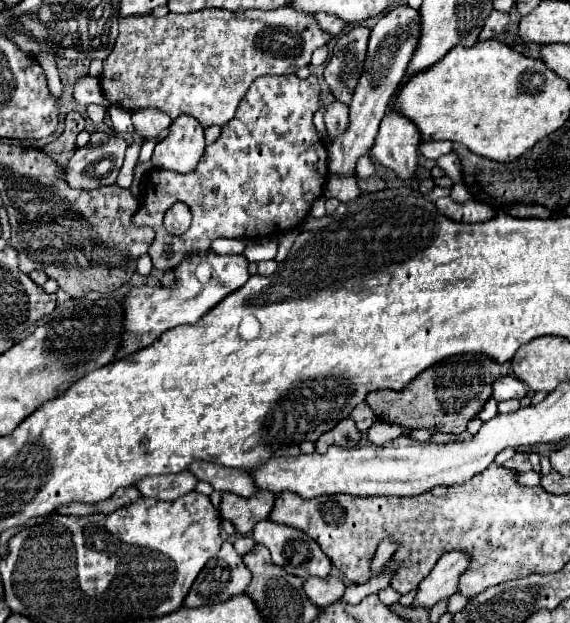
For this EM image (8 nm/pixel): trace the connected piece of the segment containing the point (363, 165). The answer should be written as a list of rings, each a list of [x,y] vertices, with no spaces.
[[[363,155],[363,159],[359,159],[359,163],[357,163],[357,167],[355,167],[355,173],[357,173],[357,177],[367,179],[367,177],[377,175],[377,167],[375,167],[375,163],[371,161],[369,155]]]

